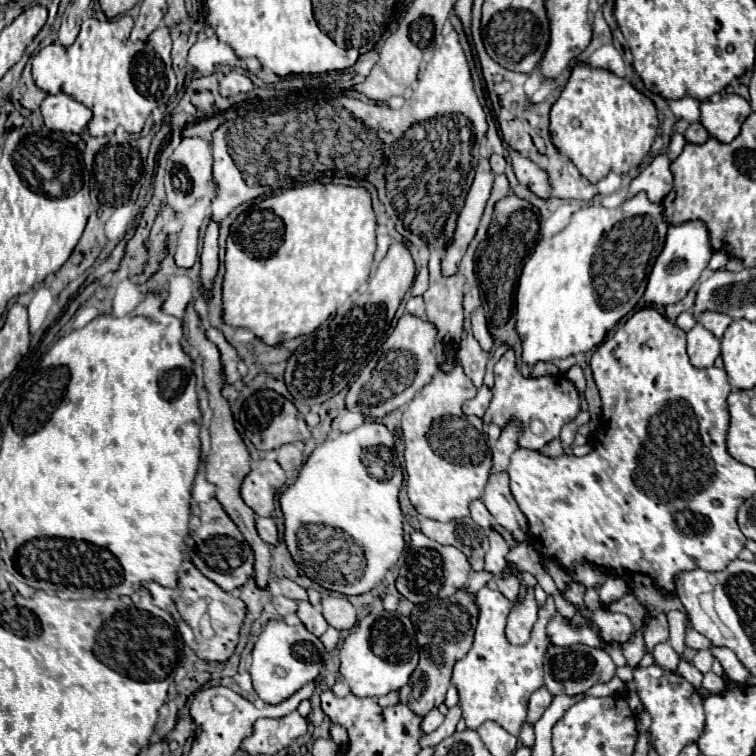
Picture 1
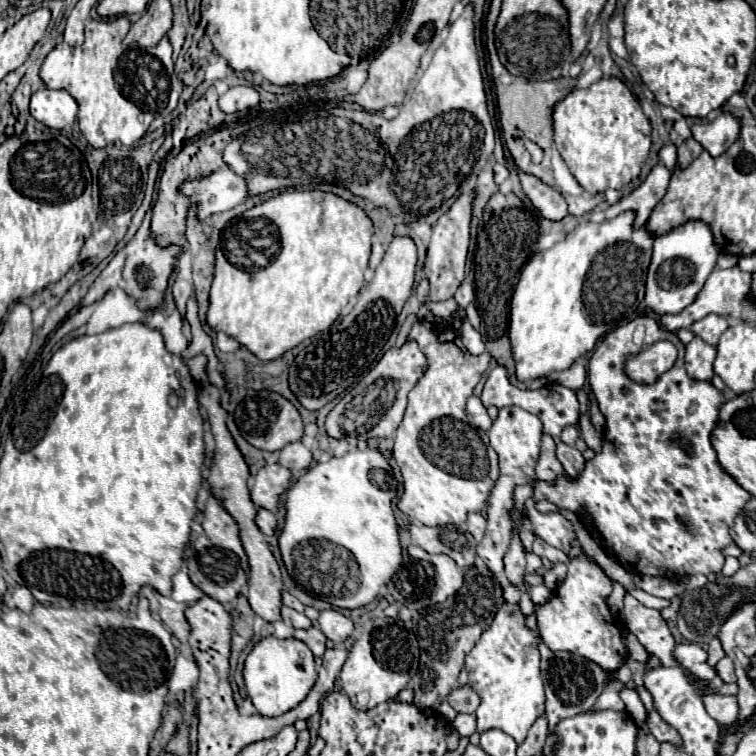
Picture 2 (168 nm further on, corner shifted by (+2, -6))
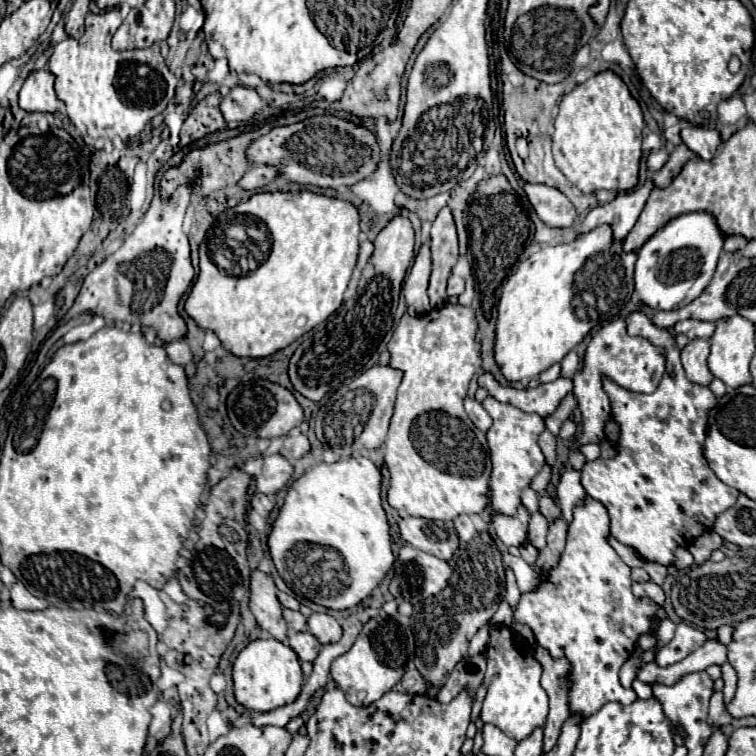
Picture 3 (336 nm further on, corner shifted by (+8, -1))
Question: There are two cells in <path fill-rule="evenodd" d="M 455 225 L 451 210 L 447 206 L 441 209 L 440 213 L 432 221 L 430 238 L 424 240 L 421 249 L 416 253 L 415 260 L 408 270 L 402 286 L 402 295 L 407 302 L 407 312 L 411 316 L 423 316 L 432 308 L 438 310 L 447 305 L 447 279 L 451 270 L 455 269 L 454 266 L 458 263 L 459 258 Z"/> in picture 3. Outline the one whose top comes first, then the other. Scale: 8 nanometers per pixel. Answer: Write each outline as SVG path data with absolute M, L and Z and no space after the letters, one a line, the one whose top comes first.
M446 206L440 210L430 232L432 270L428 281L428 296L431 308L441 309L447 305L447 279L458 263L458 237L451 210Z
M424 240L412 266L404 278L402 295L407 302L407 312L411 316L423 316L432 310L428 296L428 281L432 270L430 240Z

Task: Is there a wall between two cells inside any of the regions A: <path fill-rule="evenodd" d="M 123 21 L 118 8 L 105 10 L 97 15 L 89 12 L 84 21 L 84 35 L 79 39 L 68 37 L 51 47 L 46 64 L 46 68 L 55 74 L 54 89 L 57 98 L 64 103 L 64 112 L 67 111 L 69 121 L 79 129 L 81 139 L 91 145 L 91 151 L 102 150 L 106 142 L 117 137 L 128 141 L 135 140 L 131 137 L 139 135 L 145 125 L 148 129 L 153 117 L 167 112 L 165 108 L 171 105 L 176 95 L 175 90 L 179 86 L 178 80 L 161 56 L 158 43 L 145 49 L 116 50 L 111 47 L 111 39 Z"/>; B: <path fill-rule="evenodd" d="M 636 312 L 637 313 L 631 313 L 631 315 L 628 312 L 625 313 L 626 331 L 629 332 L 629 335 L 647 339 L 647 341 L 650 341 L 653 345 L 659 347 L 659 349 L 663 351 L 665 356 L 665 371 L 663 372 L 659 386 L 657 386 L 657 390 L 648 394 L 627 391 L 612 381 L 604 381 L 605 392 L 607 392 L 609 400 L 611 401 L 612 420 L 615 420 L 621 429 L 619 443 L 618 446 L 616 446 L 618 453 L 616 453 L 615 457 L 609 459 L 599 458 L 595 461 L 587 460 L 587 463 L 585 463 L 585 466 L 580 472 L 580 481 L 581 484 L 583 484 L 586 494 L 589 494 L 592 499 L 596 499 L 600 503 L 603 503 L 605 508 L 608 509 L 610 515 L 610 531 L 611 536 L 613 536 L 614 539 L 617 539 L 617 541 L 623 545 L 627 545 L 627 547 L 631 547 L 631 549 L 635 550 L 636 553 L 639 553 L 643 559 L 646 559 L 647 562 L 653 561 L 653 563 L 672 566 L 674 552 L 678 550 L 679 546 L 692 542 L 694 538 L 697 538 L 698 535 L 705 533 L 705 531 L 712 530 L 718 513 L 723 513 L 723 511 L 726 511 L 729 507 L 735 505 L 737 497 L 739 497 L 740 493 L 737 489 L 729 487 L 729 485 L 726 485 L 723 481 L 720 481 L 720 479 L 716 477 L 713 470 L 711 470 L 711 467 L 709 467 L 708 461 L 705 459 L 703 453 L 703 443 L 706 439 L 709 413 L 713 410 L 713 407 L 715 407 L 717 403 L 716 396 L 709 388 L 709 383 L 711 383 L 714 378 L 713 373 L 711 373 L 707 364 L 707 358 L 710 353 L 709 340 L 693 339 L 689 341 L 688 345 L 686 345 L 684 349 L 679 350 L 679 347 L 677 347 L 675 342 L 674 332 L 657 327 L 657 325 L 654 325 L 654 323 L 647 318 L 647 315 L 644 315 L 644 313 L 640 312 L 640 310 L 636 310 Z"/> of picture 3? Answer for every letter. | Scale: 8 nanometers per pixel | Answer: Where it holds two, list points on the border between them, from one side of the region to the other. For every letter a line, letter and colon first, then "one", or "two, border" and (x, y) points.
A: one
B: two, border (680, 350), (679, 360), (685, 375), (693, 382), (708, 386)

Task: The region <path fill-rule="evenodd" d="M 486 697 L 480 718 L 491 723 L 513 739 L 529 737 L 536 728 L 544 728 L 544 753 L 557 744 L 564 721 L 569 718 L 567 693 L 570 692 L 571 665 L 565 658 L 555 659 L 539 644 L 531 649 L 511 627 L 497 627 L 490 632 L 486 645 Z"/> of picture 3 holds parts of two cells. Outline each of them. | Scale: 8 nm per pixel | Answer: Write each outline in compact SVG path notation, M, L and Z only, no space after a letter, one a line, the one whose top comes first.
M497 627L490 632L486 645L486 697L480 718L491 723L513 739L529 737L536 728L544 728L549 712L548 695L541 685L542 667L535 659L533 649L513 632L511 627Z
M539 644L532 648L535 659L542 667L541 685L548 695L549 712L544 725L544 753L557 744L564 721L569 718L567 693L570 692L571 665L565 658L555 659Z

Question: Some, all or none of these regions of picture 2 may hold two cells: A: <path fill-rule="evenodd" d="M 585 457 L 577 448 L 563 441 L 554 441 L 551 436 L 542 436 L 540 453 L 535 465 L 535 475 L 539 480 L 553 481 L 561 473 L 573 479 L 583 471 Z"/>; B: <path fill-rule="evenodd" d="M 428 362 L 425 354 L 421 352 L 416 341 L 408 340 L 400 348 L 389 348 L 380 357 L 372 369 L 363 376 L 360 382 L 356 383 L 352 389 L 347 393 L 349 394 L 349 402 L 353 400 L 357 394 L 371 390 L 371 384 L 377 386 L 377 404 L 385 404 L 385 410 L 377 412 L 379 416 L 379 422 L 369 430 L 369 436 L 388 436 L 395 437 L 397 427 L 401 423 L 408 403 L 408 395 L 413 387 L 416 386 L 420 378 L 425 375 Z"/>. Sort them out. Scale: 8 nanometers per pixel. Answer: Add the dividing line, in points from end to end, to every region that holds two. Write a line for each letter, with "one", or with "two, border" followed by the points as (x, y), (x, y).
A: two, border (557, 442), (555, 444), (555, 455), (564, 472)
B: one

